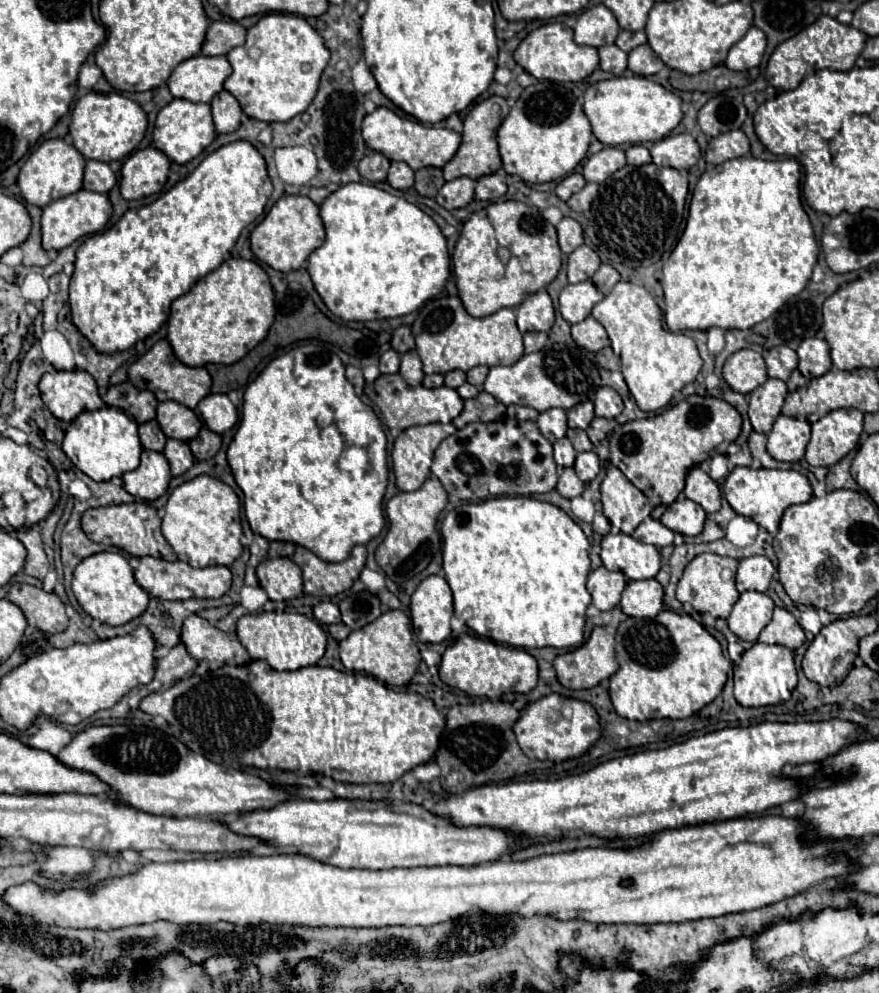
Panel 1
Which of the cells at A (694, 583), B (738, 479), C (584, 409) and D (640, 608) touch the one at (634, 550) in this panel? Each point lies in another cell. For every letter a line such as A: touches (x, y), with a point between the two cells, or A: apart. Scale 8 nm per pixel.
A: apart
B: apart
C: apart
D: touches (641, 578)

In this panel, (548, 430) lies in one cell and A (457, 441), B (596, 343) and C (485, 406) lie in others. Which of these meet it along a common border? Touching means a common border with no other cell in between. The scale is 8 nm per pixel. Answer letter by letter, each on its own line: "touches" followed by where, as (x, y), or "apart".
A: touches (541, 432)
B: apart
C: apart

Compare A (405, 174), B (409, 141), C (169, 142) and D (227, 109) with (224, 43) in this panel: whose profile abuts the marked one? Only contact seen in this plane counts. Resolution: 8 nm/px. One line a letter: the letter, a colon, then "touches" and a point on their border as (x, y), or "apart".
A: apart
B: apart
C: apart
D: apart

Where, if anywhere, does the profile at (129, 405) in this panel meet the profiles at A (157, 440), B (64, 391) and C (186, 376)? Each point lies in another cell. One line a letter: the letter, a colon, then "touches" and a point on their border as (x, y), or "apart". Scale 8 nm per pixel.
A: touches (147, 421)
B: touches (102, 399)
C: touches (144, 389)

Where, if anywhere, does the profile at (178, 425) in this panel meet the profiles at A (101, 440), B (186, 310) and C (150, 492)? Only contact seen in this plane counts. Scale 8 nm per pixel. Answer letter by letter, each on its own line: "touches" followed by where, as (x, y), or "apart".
A: apart
B: apart
C: apart

